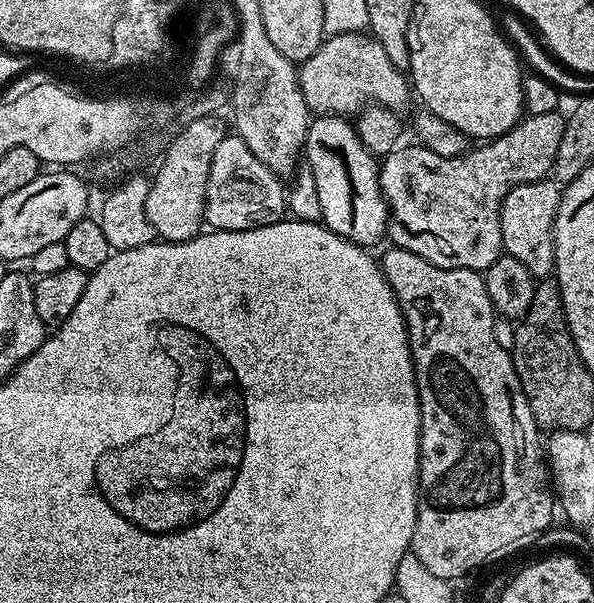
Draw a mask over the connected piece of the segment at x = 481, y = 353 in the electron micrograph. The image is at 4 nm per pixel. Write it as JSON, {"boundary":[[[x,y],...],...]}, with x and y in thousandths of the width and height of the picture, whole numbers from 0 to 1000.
{"boundary":[[[657,411],[650,423],[641,423],[640,439],[643,456],[653,464],[667,498],[673,504],[677,521],[684,526],[684,549],[690,559],[690,589],[697,599],[697,622],[704,638],[704,662],[710,672],[710,721],[707,723],[707,756],[704,758],[704,847],[700,849],[700,876],[690,904],[694,917],[704,924],[715,942],[729,954],[749,962],[778,959],[796,949],[803,939],[816,935],[823,925],[838,925],[843,919],[859,919],[877,905],[928,877],[936,852],[936,826],[924,811],[912,813],[906,801],[906,779],[899,774],[899,745],[906,740],[906,698],[896,690],[896,677],[889,663],[879,655],[879,633],[869,624],[869,610],[859,595],[857,579],[838,569],[838,554],[832,549],[835,516],[828,498],[818,483],[816,459],[801,448],[763,448],[741,444],[707,425],[700,418],[687,418],[668,411]]]}

